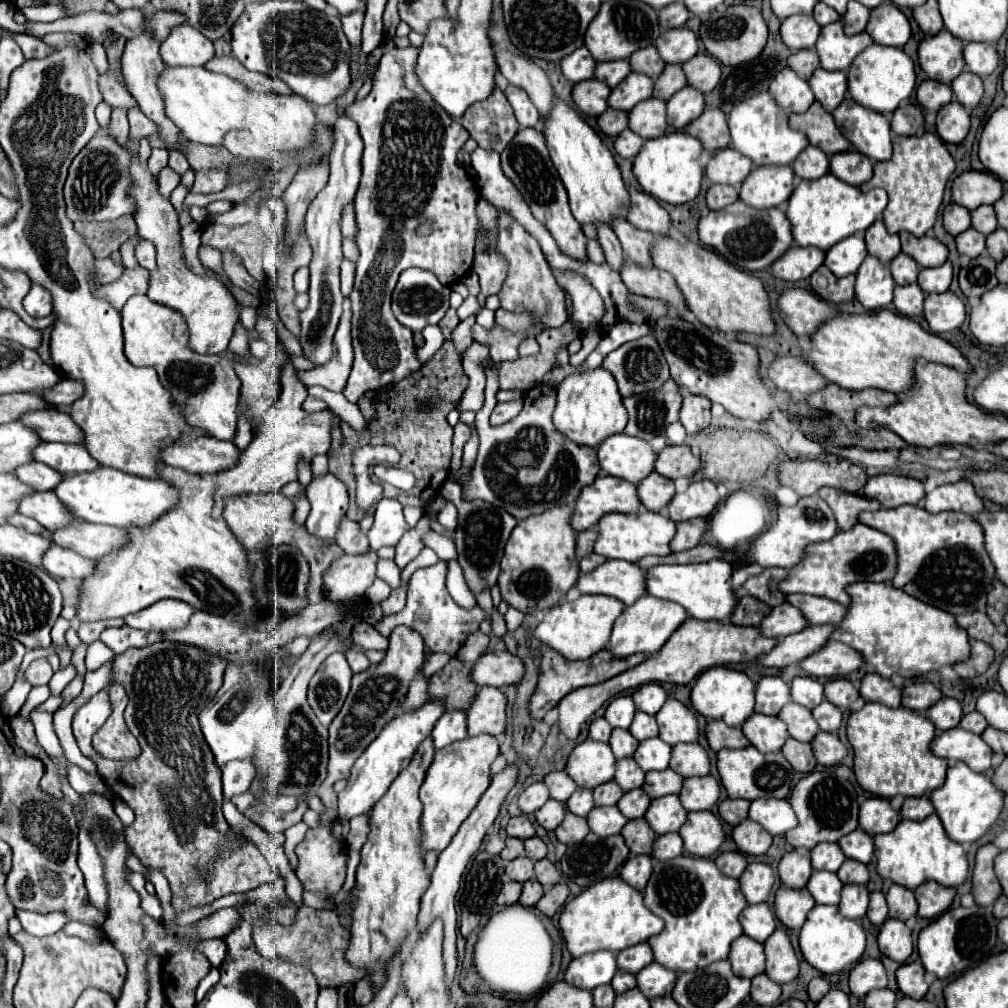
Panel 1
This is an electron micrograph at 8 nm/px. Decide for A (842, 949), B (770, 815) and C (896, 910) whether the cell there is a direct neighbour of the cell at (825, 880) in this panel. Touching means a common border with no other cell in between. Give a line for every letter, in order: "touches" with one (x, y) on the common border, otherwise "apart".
A: touches (826, 904)
B: apart
C: apart

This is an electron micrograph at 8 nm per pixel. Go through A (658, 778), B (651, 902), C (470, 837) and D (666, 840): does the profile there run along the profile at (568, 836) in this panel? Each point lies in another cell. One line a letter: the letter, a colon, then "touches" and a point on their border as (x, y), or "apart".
A: apart
B: apart
C: apart
D: apart

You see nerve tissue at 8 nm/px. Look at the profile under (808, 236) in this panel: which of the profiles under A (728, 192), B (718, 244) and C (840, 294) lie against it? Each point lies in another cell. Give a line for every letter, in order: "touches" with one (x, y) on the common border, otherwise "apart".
A: apart
B: touches (790, 225)
C: apart

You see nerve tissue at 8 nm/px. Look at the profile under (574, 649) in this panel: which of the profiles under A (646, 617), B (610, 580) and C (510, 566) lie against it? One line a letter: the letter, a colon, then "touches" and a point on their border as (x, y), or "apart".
A: touches (613, 624)
B: touches (604, 595)
C: touches (555, 604)

